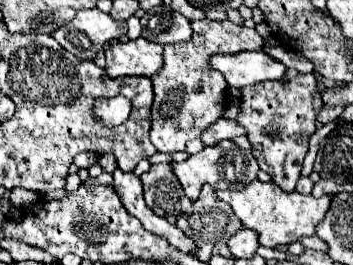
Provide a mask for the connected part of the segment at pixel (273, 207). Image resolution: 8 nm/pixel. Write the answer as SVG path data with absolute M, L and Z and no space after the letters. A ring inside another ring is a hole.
M250 182L244 190L230 190L230 192L216 192L220 200L230 204L232 212L240 218L244 228L258 232L260 246L278 246L278 244L290 244L296 242L302 236L312 236L316 224L324 218L330 206L330 196L314 198L302 196L298 192L284 192L274 182Z

